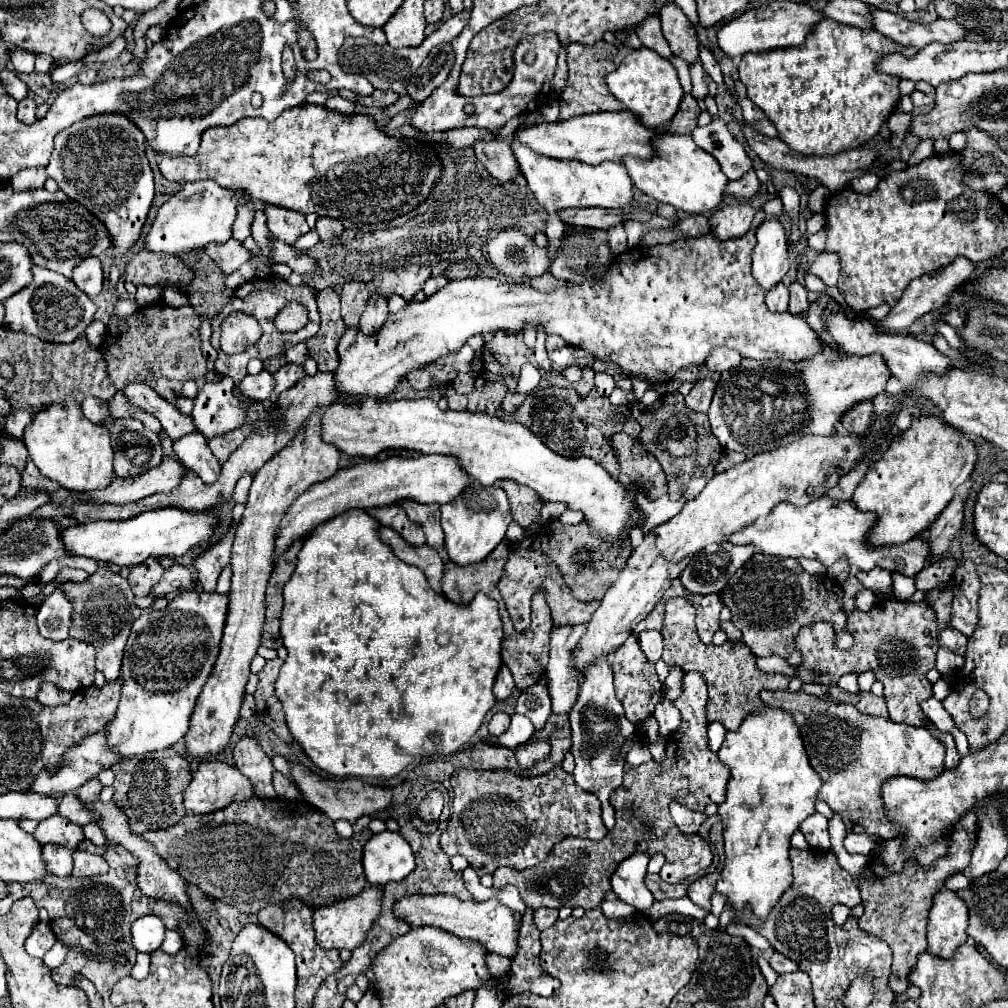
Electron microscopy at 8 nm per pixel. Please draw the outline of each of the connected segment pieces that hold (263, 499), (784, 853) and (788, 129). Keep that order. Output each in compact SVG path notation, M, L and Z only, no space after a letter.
M322 408L302 422L296 436L288 442L282 452L272 456L254 476L248 504L244 508L244 516L236 528L236 540L232 546L232 588L230 588L230 612L224 628L224 638L220 646L220 654L216 666L202 688L198 704L192 714L190 730L184 738L186 748L192 760L202 760L206 756L220 754L232 734L234 722L240 718L240 704L244 698L244 686L250 676L250 662L256 656L260 646L262 626L264 626L264 592L272 572L272 554L274 540L278 532L278 522L286 514L288 506L312 484L322 482L338 470L342 452L322 440Z
M764 706L762 712L754 712L754 716L746 716L738 732L726 734L726 740L718 750L718 758L726 766L730 766L730 780L728 780L726 800L718 806L718 814L724 826L726 862L716 882L716 890L726 894L728 904L736 910L734 922L742 922L742 912L746 906L752 906L758 918L766 918L770 908L776 906L778 898L792 884L792 866L788 860L790 836L798 830L800 822L806 816L816 812L814 802L822 780L810 766L796 720L792 720L792 716L782 708Z
M820 20L814 24L814 32L806 36L806 42L798 48L778 48L774 52L748 52L742 56L738 72L740 80L748 90L748 98L766 114L766 118L776 126L778 138L784 140L792 150L804 156L834 156L844 150L864 146L880 126L890 118L900 102L900 80L886 72L878 72L878 56L886 52L902 52L904 56L914 56L916 48L902 48L894 40L886 40L880 32L862 32L860 28L850 28L848 24L838 24L834 20Z

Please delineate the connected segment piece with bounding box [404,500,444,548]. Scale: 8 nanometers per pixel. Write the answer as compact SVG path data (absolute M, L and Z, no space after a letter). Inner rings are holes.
M404 500L404 510L412 522L422 526L426 534L426 546L430 548L442 548L444 546L444 532L440 526L438 508L434 504L418 504L412 500Z

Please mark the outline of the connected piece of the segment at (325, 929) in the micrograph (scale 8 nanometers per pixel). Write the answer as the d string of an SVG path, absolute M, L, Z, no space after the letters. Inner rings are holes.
M366 886L358 896L340 900L328 906L322 906L314 910L314 932L316 932L316 942L324 950L354 950L362 940L366 940L366 932L370 932L374 920L380 916L380 900L382 900L382 888L380 886Z

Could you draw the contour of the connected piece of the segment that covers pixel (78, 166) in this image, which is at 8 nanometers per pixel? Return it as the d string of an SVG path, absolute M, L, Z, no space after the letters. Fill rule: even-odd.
M90 116L58 134L46 168L66 196L102 220L110 234L114 256L126 254L138 242L154 200L154 180L144 154L144 142L142 132L126 116Z

